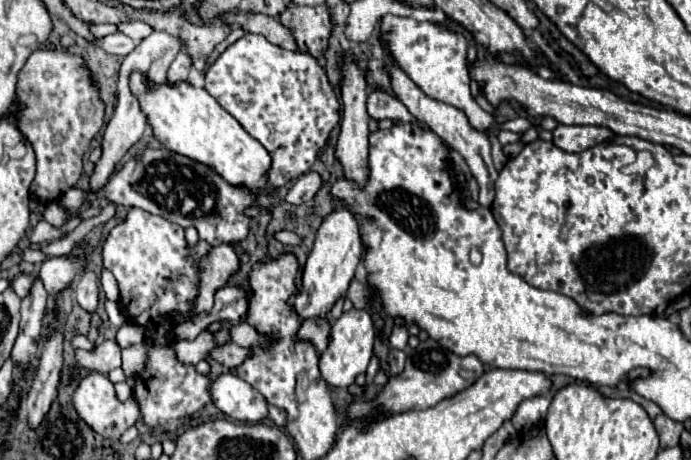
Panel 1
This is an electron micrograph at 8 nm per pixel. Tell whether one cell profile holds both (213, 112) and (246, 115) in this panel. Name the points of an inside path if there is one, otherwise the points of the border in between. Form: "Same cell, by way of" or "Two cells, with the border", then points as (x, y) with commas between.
Two cells, with the border (205, 88), (208, 94), (226, 112), (229, 112), (240, 122), (242, 128), (245, 128), (250, 136), (253, 136), (260, 144), (264, 145), (266, 150)

